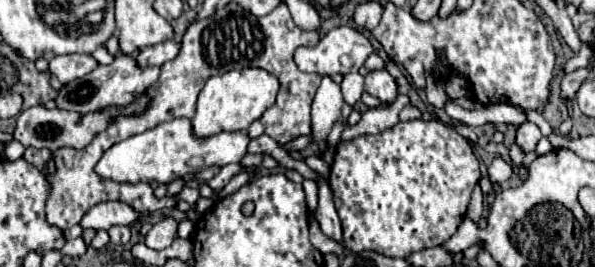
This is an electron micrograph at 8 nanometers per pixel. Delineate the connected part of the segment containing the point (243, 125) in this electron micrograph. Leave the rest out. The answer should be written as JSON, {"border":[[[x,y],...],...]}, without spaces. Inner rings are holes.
{"border":[[[251,67],[243,71],[229,71],[219,77],[211,77],[199,93],[197,113],[193,117],[193,133],[197,137],[211,137],[223,131],[245,131],[257,121],[265,109],[275,105],[279,81],[265,69]]]}

